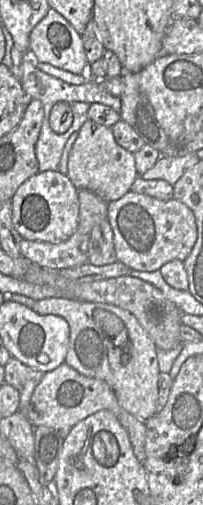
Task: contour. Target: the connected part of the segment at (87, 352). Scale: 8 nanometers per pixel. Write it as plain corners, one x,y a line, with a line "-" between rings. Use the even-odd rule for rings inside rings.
64,297
36,300
32,310
42,315
57,315
67,321
70,337
64,363
86,377
107,382
114,391
119,405
135,417
146,421
156,414
160,374
157,347
133,314
112,304
85,302
-
98,309
115,314
125,324
126,336
122,345
117,347
123,349
123,357
118,357
111,351
112,346
108,337
96,323
94,312

